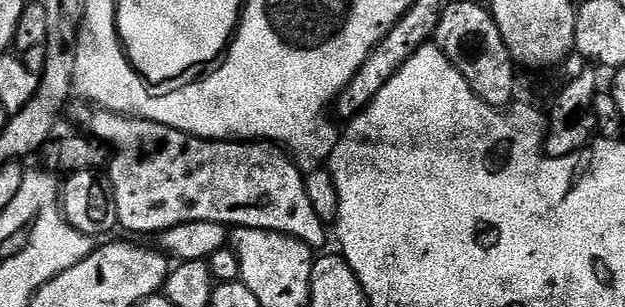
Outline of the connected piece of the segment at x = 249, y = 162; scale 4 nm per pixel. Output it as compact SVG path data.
M88 110L80 116L84 123L83 131L87 135L103 142L105 145L116 144L117 152L111 157L106 168L106 176L112 186L112 193L116 199L116 218L121 229L128 232L153 232L159 234L170 230L174 226L182 226L186 222L218 222L225 226L235 226L237 228L260 228L264 232L281 232L284 236L293 236L295 240L301 240L314 250L330 240L329 229L320 221L318 214L314 214L314 206L310 206L310 197L306 194L304 185L305 173L296 167L295 163L279 147L268 142L237 142L234 140L204 140L200 136L191 136L185 132L174 130L170 126L162 126L158 122L149 120L137 120L135 116L122 116L115 112L105 112L103 110Z

